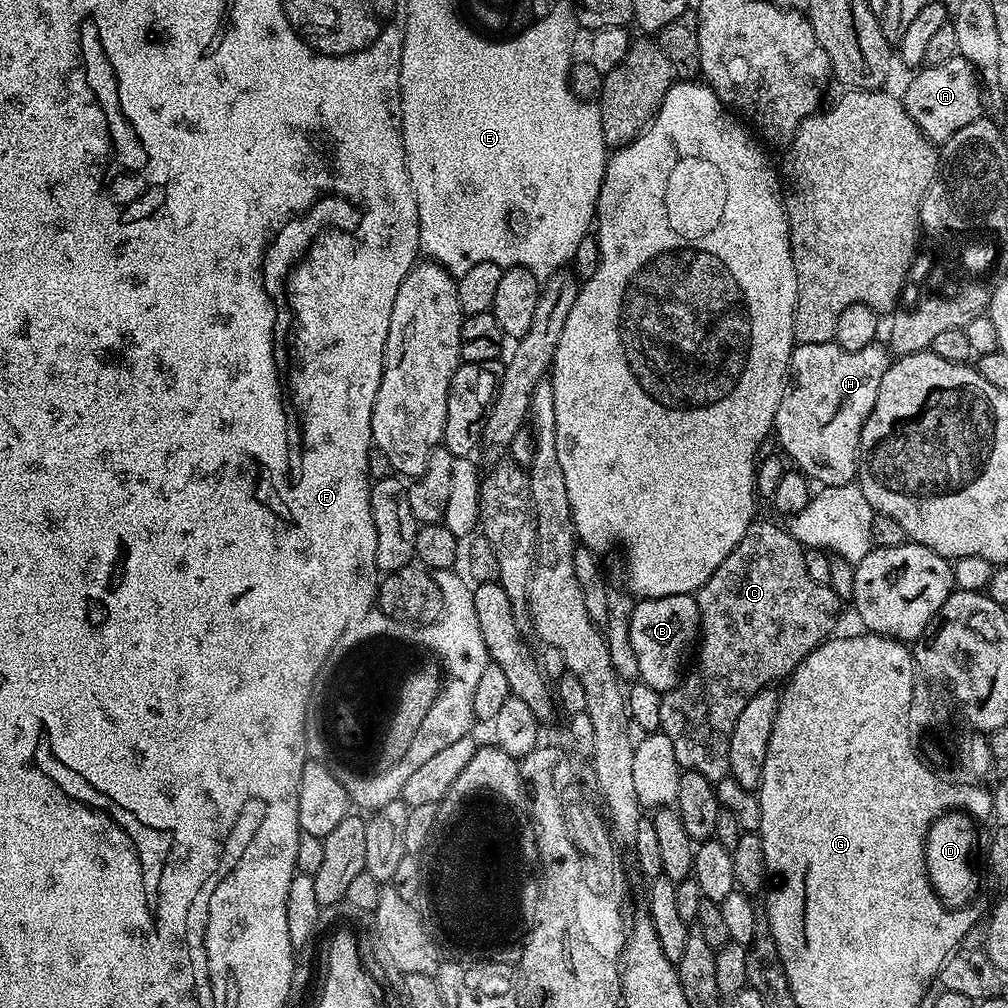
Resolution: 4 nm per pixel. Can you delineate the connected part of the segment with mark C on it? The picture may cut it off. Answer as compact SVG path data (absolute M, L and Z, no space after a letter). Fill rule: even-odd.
M757 519L748 527L742 542L710 574L710 578L695 593L700 611L698 649L700 657L696 669L681 679L676 687L660 697L662 718L659 731L670 738L674 746L674 758L678 758L681 769L702 774L702 778L713 782L730 775L730 734L734 734L734 722L742 714L746 702L764 688L775 685L792 675L796 667L837 631L836 615L842 601L830 584L819 584L810 578L804 561L805 549L787 527Z

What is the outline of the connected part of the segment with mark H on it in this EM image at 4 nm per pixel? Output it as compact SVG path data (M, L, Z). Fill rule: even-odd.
M835 342L796 344L793 347L790 383L785 387L782 402L778 402L774 440L776 436L777 442L780 443L779 451L789 461L792 459L796 463L793 465L817 485L837 488L843 484L851 484L857 479L862 426L874 410L874 402L878 398L878 386L882 386L882 378L886 374L889 363L890 353L880 342L857 352L847 352Z

